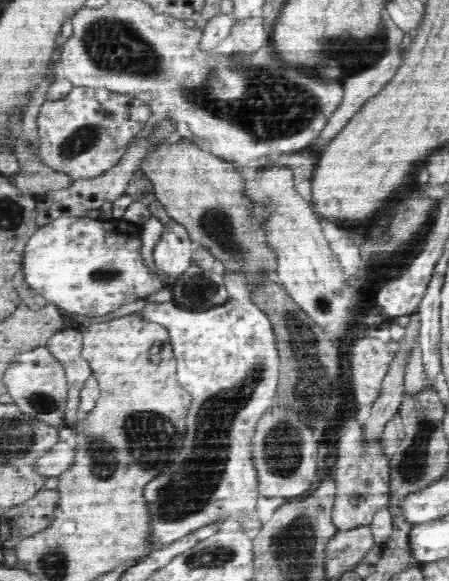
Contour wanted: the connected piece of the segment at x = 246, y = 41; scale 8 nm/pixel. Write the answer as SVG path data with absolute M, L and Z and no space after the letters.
M251 16L252 20L244 24L236 24L232 28L232 38L238 46L238 52L246 58L256 52L256 48L266 46L272 35L269 35L264 28L262 16Z

